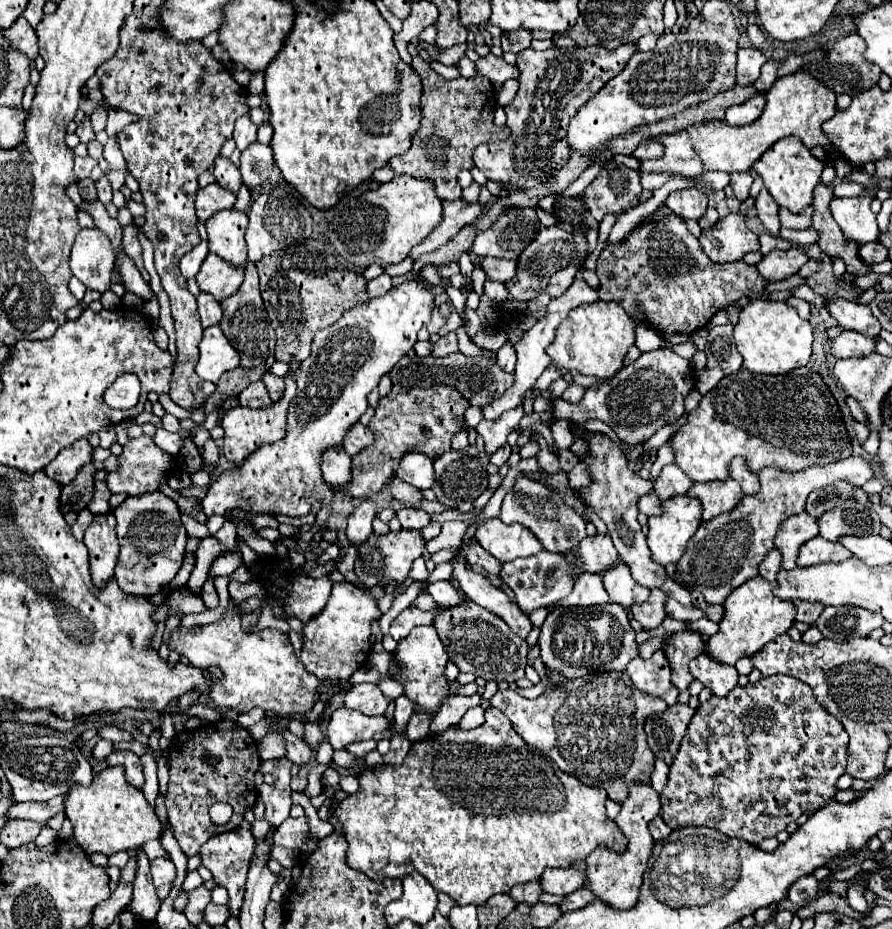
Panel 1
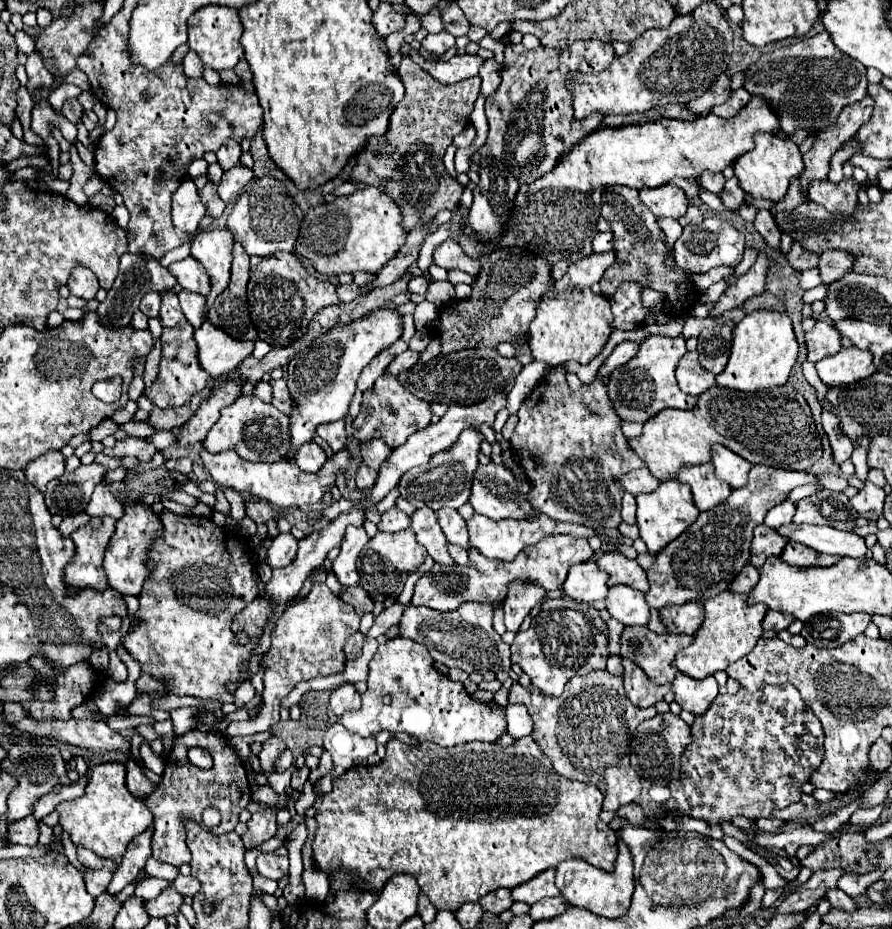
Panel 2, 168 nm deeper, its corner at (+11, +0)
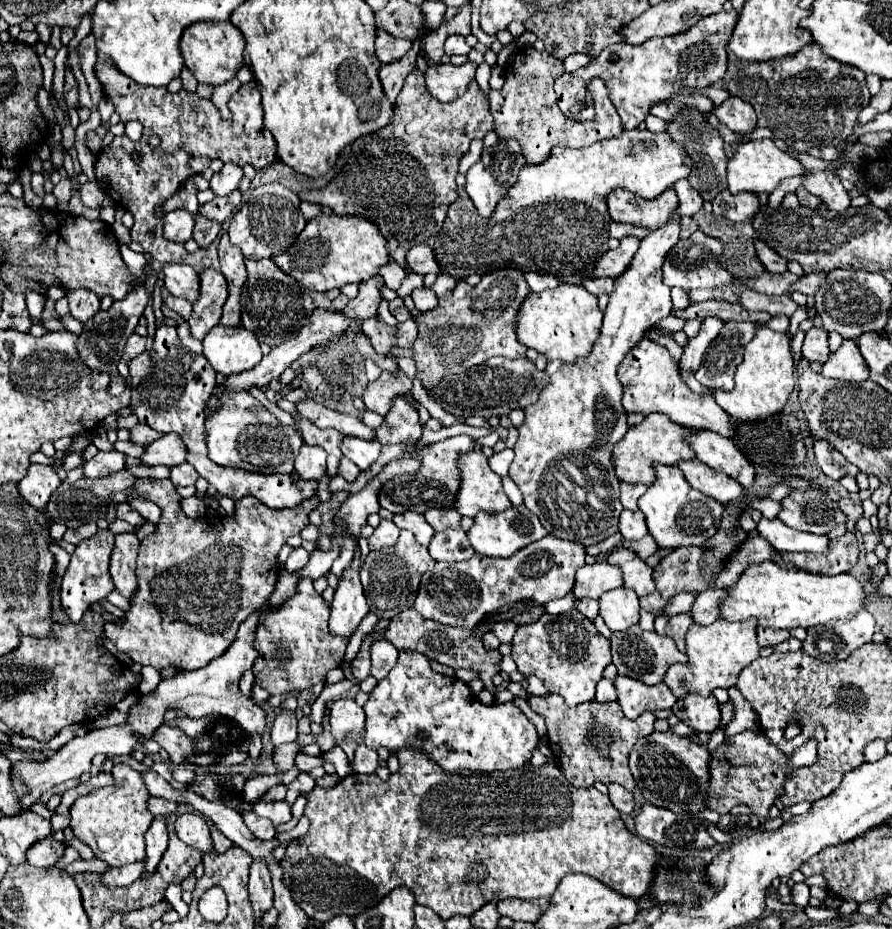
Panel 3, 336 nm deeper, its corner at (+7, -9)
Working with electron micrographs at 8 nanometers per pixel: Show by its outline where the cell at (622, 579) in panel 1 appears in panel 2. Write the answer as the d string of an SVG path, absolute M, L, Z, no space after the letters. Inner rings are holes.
M619 552L601 554L597 558L597 566L609 574L607 586L625 584L625 586L631 586L631 588L635 588L639 592L647 592L649 590L645 570L635 560L629 560Z

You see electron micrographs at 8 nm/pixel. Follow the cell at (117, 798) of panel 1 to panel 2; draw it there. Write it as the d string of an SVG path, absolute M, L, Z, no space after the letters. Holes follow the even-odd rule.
M119 762L95 766L91 770L91 780L85 788L85 794L73 802L59 804L57 812L61 828L71 836L75 846L89 848L97 856L111 860L121 860L121 852L125 852L129 840L145 832L153 822L153 814L145 802L137 800L125 788L125 766Z

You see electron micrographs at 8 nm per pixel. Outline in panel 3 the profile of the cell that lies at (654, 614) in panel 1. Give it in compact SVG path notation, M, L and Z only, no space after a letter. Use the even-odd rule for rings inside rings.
M627 587L603 593L599 597L599 615L611 631L623 631L639 621L639 597Z

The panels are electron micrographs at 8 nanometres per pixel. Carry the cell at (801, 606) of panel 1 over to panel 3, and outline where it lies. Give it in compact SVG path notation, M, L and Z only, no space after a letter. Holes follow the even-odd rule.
M757 629L757 641L761 647L775 647L787 641L791 635L785 629Z

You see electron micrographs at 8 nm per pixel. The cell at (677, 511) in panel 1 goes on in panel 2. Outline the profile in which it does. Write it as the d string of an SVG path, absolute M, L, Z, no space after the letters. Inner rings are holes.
M665 480L659 484L659 488L651 494L641 494L637 496L637 526L639 526L639 536L647 544L649 554L659 554L669 542L673 542L693 520L699 516L693 496L689 492L687 484L681 484L679 480Z

